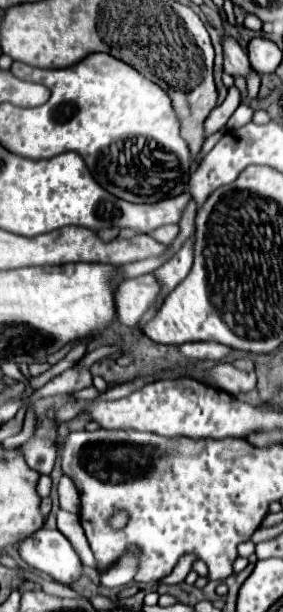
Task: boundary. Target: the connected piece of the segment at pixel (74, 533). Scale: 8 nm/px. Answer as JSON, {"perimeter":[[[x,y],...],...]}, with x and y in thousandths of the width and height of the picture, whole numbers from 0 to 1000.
{"perimeter":[[[212,835],[205,838],[205,868],[247,884],[261,900],[283,907],[283,917],[297,923],[318,923],[318,926],[339,930],[339,917],[332,917],[332,907],[325,907],[318,891],[304,884],[304,874],[290,868],[276,842],[254,842],[240,835]]]}

